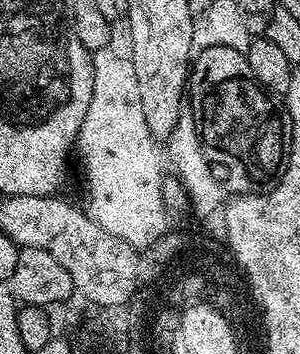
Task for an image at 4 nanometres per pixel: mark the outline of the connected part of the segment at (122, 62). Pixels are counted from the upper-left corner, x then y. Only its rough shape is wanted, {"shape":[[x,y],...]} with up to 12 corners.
{"shape":[[96,50],[85,209],[137,252],[162,236],[137,72]]}

